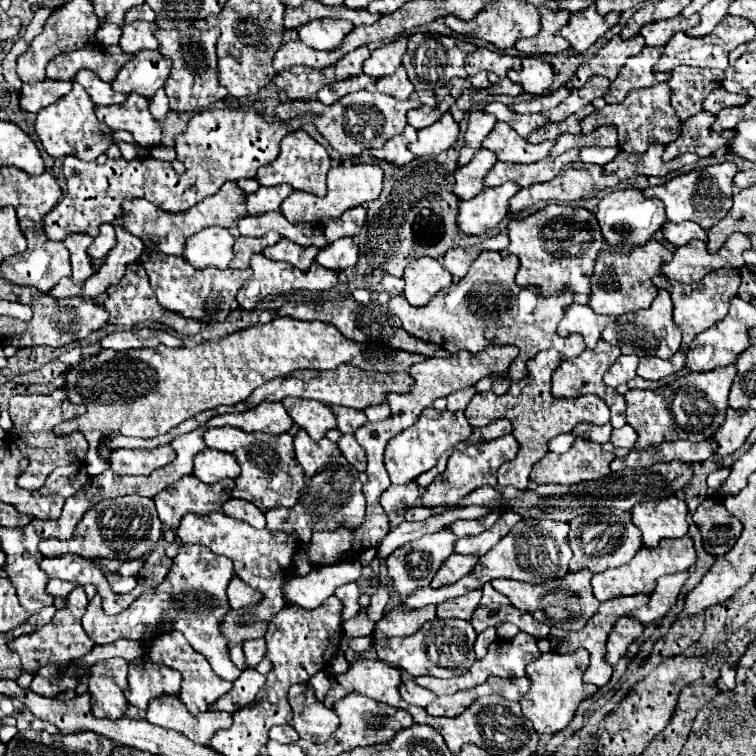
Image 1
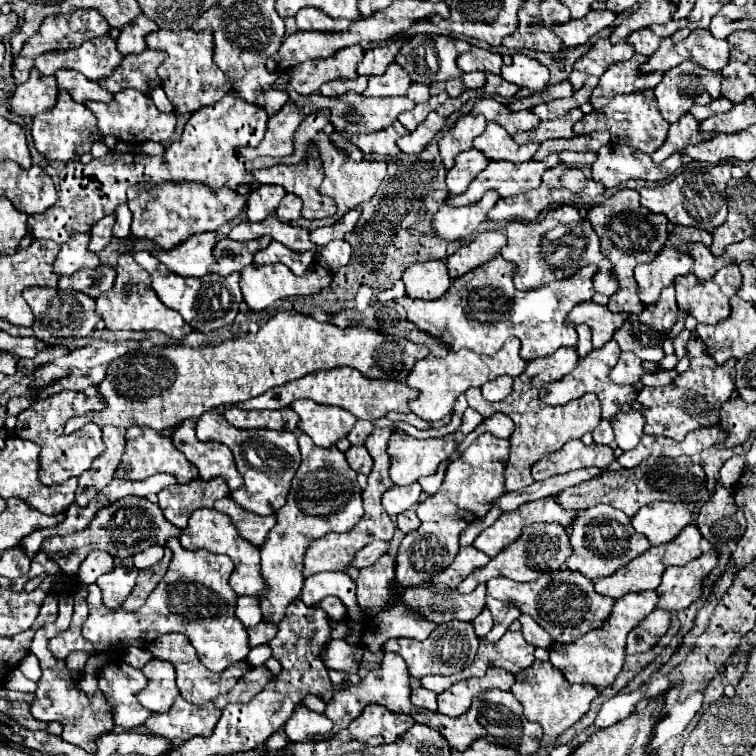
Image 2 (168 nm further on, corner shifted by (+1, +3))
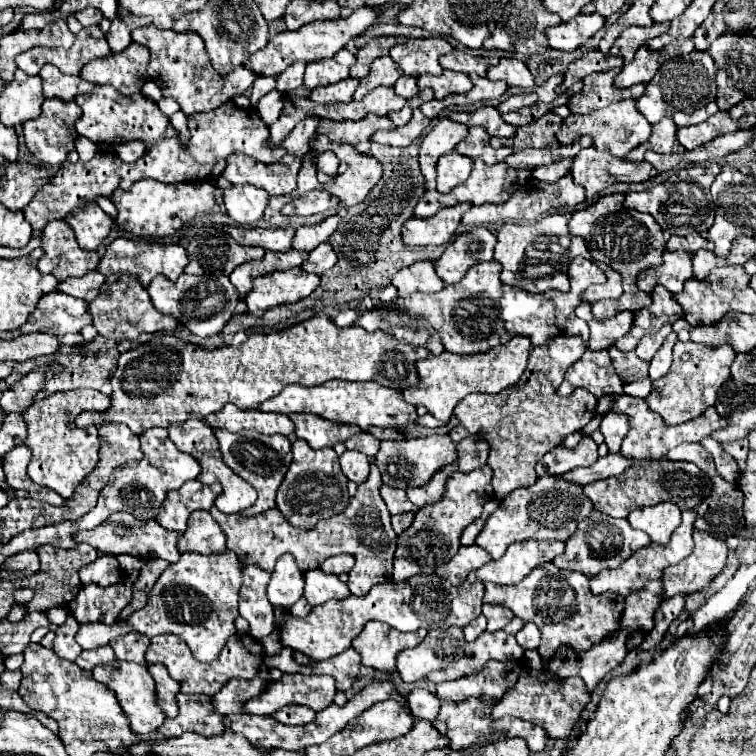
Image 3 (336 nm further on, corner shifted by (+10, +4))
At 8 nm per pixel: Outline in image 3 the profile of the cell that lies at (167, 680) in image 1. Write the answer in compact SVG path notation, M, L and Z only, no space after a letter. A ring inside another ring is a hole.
M146 664L146 668L156 682L156 704L164 710L164 714L168 718L174 718L178 714L174 696L180 692L180 684L170 678L166 666L162 666L162 664Z

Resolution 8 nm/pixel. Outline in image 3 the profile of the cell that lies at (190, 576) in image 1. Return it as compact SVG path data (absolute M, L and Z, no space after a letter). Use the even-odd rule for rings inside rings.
M230 550L210 556L186 552L176 564L170 564L162 572L154 588L148 592L148 602L142 610L132 612L124 620L116 620L112 626L102 622L80 624L76 642L82 648L98 648L110 644L114 638L126 636L132 630L148 638L160 634L176 634L188 644L196 660L214 662L226 646L228 638L236 634L234 620L238 618L238 588L242 586L240 570L242 564Z

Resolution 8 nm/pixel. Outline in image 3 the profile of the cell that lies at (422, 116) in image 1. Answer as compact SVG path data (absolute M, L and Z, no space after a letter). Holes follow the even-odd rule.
M404 106L400 112L388 114L388 118L390 118L396 126L404 126L404 124L408 124L410 118L412 118L412 106Z

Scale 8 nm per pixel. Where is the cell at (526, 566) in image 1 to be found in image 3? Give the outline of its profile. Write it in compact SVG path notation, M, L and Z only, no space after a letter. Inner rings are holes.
M524 540L514 542L506 554L498 560L490 560L482 568L468 574L468 582L494 582L494 584L518 584L534 568L552 562L564 552L564 542L558 540Z

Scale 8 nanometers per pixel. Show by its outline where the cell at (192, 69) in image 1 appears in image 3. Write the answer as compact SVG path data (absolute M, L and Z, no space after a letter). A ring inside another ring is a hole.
M146 26L146 28L136 28L132 32L132 40L136 44L148 46L150 78L160 86L162 94L168 98L174 98L180 104L180 110L188 116L200 114L200 112L210 112L210 110L222 106L226 100L232 100L234 96L244 94L256 78L254 72L250 72L244 66L234 68L226 76L216 74L214 68L210 68L210 58L204 48L204 40L196 32L178 34L174 30L158 30L154 26Z

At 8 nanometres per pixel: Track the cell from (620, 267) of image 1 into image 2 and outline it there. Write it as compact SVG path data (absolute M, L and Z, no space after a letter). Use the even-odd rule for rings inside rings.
M663 247L661 253L651 261L635 269L635 279L639 283L639 299L645 305L657 301L661 289L671 285L675 277L691 273L691 257L677 251L675 247Z

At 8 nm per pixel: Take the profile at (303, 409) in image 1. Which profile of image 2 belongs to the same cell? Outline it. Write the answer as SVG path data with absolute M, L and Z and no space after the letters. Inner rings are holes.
M295 401L291 409L301 417L299 429L319 447L333 447L355 425L355 417L339 407L325 407L313 401Z

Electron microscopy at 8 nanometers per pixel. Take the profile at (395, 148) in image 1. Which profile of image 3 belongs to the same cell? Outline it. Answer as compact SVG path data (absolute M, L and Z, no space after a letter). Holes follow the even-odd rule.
M366 116L362 120L320 120L318 132L326 134L336 144L358 146L368 142L378 130L394 130L396 126L388 116Z

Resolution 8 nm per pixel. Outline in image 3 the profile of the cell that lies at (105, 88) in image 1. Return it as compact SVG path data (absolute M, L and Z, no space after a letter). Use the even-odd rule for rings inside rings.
M46 64L46 68L42 68L40 72L42 78L42 86L44 86L44 96L46 98L60 98L64 102L74 100L78 94L86 94L94 90L94 84L78 78L78 76L66 76L62 74L58 68Z

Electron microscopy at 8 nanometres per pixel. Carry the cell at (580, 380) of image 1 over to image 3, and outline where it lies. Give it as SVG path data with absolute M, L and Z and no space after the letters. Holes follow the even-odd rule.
M586 350L582 358L568 368L564 382L558 386L556 394L568 396L576 388L586 388L596 398L604 394L616 394L616 396L624 394L624 384L614 372L608 350L600 350L600 352Z

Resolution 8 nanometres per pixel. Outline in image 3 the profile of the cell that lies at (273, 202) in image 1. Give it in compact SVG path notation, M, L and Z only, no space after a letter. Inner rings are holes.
M250 184L232 186L230 190L224 190L224 204L228 216L236 220L240 226L256 224L264 214L268 198L270 196L262 188Z

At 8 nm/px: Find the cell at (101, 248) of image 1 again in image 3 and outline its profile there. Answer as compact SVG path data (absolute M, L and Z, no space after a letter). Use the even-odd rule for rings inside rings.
M90 204L90 208L74 212L74 216L66 218L66 222L74 230L76 240L84 250L98 250L114 224L114 220L98 204Z

